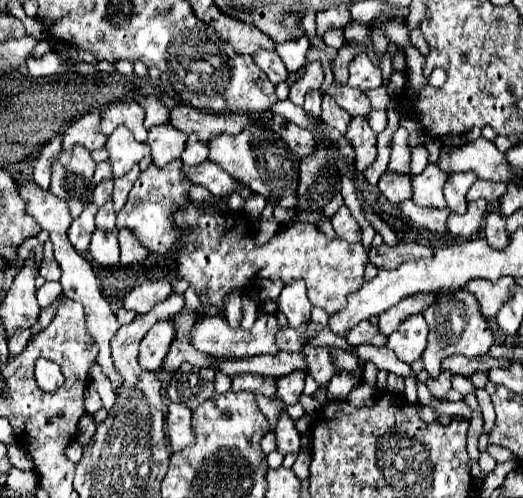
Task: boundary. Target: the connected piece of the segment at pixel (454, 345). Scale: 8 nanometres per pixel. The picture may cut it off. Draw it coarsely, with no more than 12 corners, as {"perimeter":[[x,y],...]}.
{"perimeter":[[462,289],[424,311],[422,363],[432,377],[454,353],[486,355],[494,343],[480,305]]}

